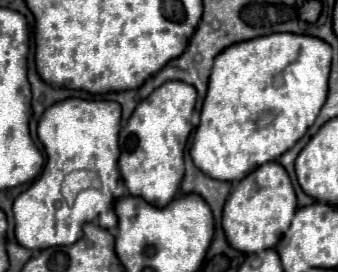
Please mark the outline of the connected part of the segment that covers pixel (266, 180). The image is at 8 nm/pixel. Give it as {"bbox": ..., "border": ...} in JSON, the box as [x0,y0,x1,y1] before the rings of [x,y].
{"bbox":[222,162,296,254],"border":[[[268,162],[248,174],[236,184],[228,196],[222,212],[222,228],[228,244],[244,254],[262,252],[274,248],[280,236],[288,230],[296,212],[296,194],[286,170],[278,162]]]}

